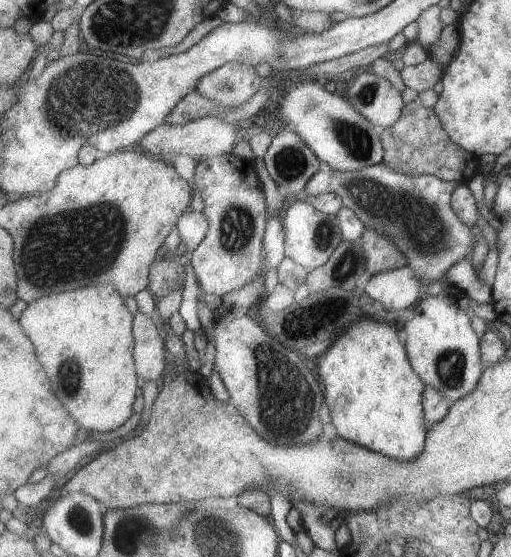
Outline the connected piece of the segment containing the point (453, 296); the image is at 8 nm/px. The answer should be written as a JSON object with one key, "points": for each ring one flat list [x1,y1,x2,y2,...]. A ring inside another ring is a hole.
{"points":[[452,285,450,292,420,299,413,318,404,323,404,343,413,368,426,387,437,387,454,403,474,391,486,365,481,356,481,339,472,325,471,308,467,302,470,297]]}

